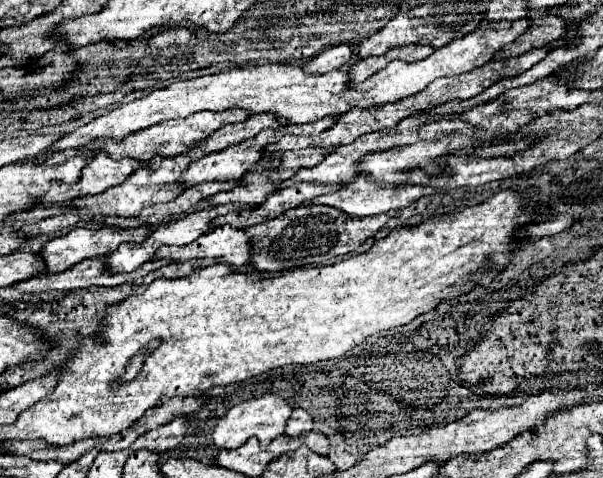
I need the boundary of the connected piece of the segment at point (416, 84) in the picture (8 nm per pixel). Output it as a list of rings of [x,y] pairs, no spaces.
[[[518,19],[514,23],[498,23],[498,25],[480,25],[476,31],[468,33],[466,37],[454,39],[452,43],[436,49],[430,57],[414,63],[406,61],[390,61],[382,71],[374,73],[374,77],[352,83],[350,73],[336,69],[334,73],[322,73],[322,75],[310,75],[300,65],[292,63],[266,63],[260,67],[244,65],[234,67],[216,75],[204,75],[190,81],[176,81],[170,87],[152,91],[144,99],[126,103],[92,123],[76,129],[70,135],[64,135],[58,139],[50,149],[44,153],[64,151],[64,149],[76,149],[82,145],[92,143],[100,137],[112,137],[112,139],[124,139],[132,131],[140,131],[146,127],[152,127],[156,123],[168,121],[168,119],[182,119],[198,111],[226,111],[226,109],[244,109],[250,115],[258,113],[272,113],[280,125],[290,123],[310,123],[318,121],[326,115],[342,115],[350,111],[352,107],[376,107],[382,103],[398,101],[404,97],[410,97],[422,89],[426,89],[434,79],[438,77],[454,77],[466,71],[472,71],[476,67],[482,67],[492,59],[492,55],[502,49],[504,45],[512,43],[518,35],[522,35],[528,29],[528,19]]]

